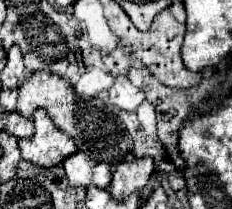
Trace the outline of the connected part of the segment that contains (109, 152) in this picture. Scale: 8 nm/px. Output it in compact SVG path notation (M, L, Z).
M34 72L32 76L28 76L22 86L20 86L20 96L18 96L18 112L26 118L30 118L34 114L34 110L38 108L46 108L50 118L54 120L54 124L64 130L66 134L70 134L76 144L78 150L86 152L90 158L94 160L102 160L108 162L112 166L124 162L126 158L130 158L132 154L132 138L128 136L124 122L120 120L120 110L114 108L112 104L106 104L104 100L86 100L82 96L76 94L72 84L66 84L66 80L62 80L60 76L54 76L50 72Z

